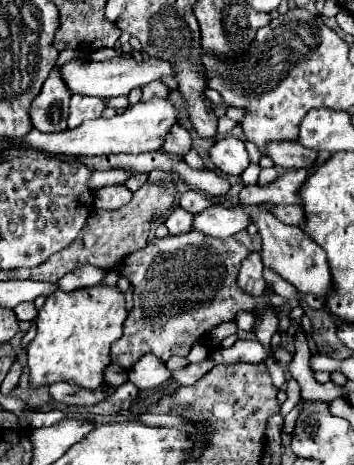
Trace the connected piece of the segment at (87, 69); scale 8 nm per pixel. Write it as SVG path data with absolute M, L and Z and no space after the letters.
M122 55L104 61L104 63L96 63L96 61L84 61L84 59L72 59L66 65L60 67L60 75L68 87L68 91L74 95L96 95L96 97L110 97L110 95L128 95L132 89L142 87L150 81L156 81L164 75L172 75L172 65L158 61L158 59L144 59L142 63L138 63L134 57L132 59L124 59Z

